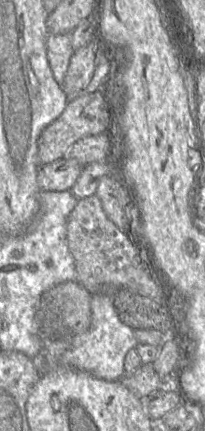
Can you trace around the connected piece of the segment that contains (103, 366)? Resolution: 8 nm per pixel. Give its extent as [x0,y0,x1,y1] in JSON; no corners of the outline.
[62,294,138,381]

